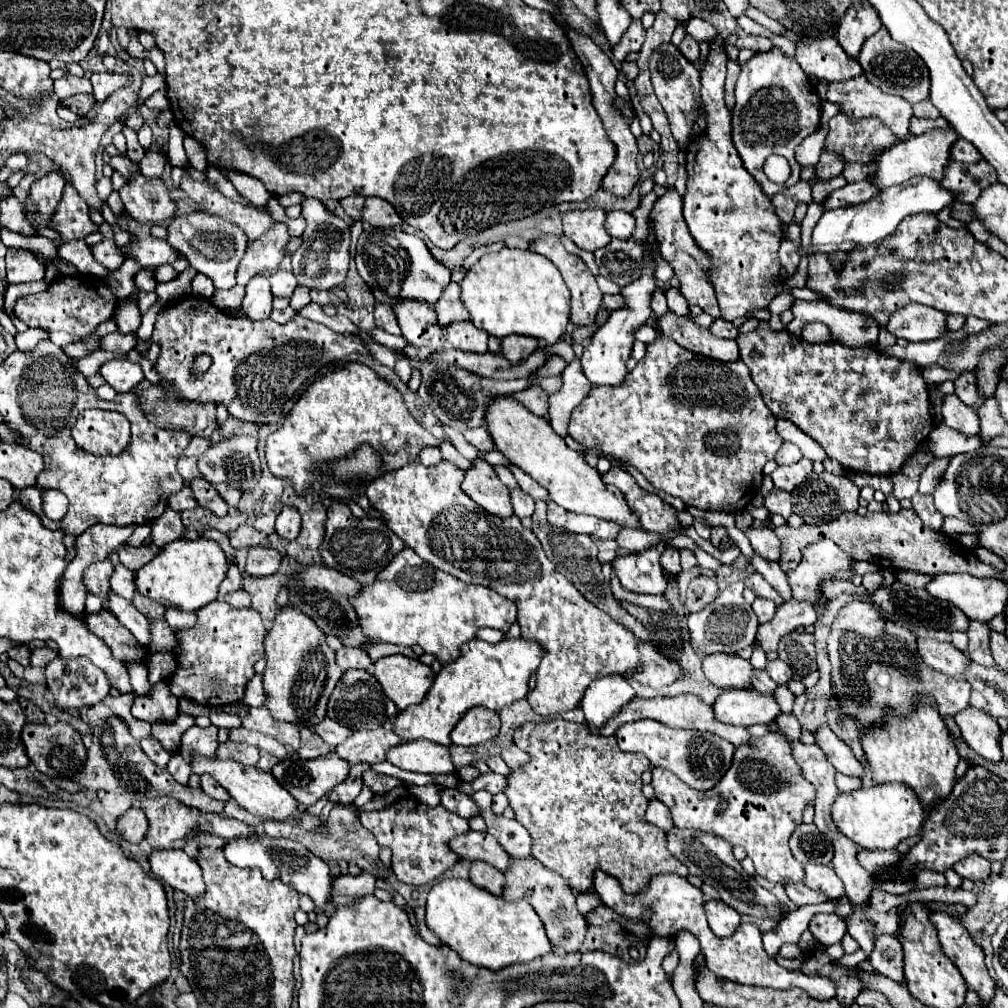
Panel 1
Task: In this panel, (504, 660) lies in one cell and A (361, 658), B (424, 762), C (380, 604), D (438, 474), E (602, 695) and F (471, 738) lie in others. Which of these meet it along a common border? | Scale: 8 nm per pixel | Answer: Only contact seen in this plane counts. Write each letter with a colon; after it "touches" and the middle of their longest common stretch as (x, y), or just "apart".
A: apart
B: touches (428, 739)
C: touches (459, 651)
D: touches (540, 645)
E: apart
F: touches (465, 713)

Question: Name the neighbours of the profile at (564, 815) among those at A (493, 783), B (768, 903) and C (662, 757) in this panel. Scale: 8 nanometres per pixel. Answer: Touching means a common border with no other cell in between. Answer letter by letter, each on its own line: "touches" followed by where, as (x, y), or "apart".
A: touches (505, 784)
B: touches (674, 856)
C: touches (630, 752)

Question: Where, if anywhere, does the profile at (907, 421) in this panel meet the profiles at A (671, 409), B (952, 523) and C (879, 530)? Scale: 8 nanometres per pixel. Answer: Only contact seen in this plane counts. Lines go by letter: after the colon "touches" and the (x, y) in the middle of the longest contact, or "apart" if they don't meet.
A: touches (757, 387)
B: apart
C: apart

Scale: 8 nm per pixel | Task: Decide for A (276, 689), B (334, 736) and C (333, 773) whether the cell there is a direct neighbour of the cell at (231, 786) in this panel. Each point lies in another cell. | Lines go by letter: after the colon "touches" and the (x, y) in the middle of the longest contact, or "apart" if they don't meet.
A: apart
B: apart
C: touches (287, 790)

